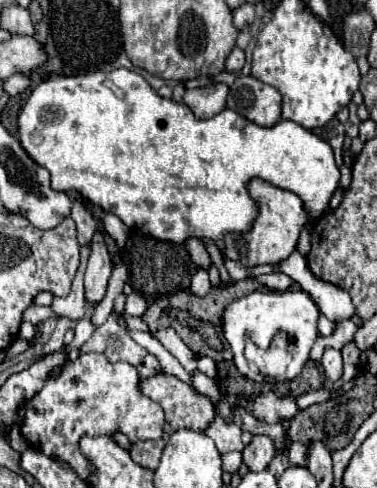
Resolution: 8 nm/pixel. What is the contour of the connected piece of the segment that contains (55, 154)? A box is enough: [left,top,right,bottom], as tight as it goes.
[17,68,339,248]

